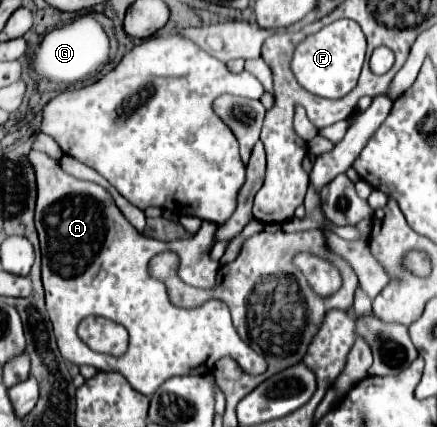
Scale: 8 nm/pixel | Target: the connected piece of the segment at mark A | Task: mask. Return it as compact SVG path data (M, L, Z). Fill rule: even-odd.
M31 151L29 161L35 167L37 173L37 209L35 209L35 227L41 241L41 253L43 253L43 287L45 287L45 299L47 299L47 311L53 321L55 337L61 355L65 361L83 367L93 365L99 371L115 371L121 373L133 389L139 393L151 397L155 389L175 375L187 375L187 373L205 373L211 371L213 365L221 357L231 357L247 373L263 373L267 369L267 361L263 355L259 355L253 347L249 347L241 337L237 335L229 307L219 299L209 299L201 307L183 309L169 301L167 285L149 273L149 262L154 253L173 251L179 257L178 276L187 285L199 287L199 289L213 289L215 275L219 269L219 261L211 259L211 247L214 243L214 235L217 225L210 221L203 221L199 231L193 236L169 241L157 241L137 231L119 211L109 191L105 191L101 185L75 179L67 175L59 161L53 161L51 157L45 157L41 151ZM87 315L99 315L105 319L111 319L119 325L123 325L129 331L129 347L121 357L111 357L107 353L91 351L79 337L77 337L77 323Z

